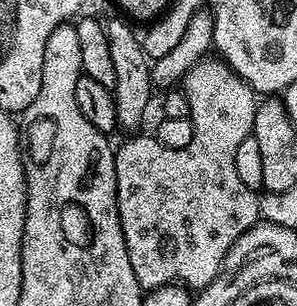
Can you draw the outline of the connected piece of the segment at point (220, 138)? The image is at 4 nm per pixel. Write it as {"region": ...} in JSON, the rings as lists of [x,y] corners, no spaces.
{"region":[[[205,57],[192,66],[184,74],[182,89],[186,93],[186,101],[190,101],[188,118],[191,119],[194,125],[194,137],[190,137],[190,145],[186,145],[186,149],[166,149],[155,137],[148,134],[136,135],[133,139],[126,140],[121,147],[117,146],[114,151],[116,157],[114,161],[114,169],[116,170],[116,204],[118,205],[118,217],[122,225],[122,237],[126,241],[126,253],[130,257],[131,267],[134,268],[134,277],[138,277],[141,288],[144,289],[165,287],[168,283],[179,283],[189,289],[199,289],[210,285],[210,281],[214,281],[214,277],[223,267],[224,258],[230,249],[230,245],[234,245],[234,241],[238,241],[238,237],[242,237],[242,233],[246,233],[246,229],[250,229],[255,223],[261,222],[262,219],[260,213],[261,196],[240,180],[238,169],[234,165],[234,156],[238,145],[242,145],[242,141],[246,141],[246,137],[252,133],[258,106],[257,92],[253,91],[249,83],[242,81],[242,77],[228,68],[228,64],[219,57]]]}

